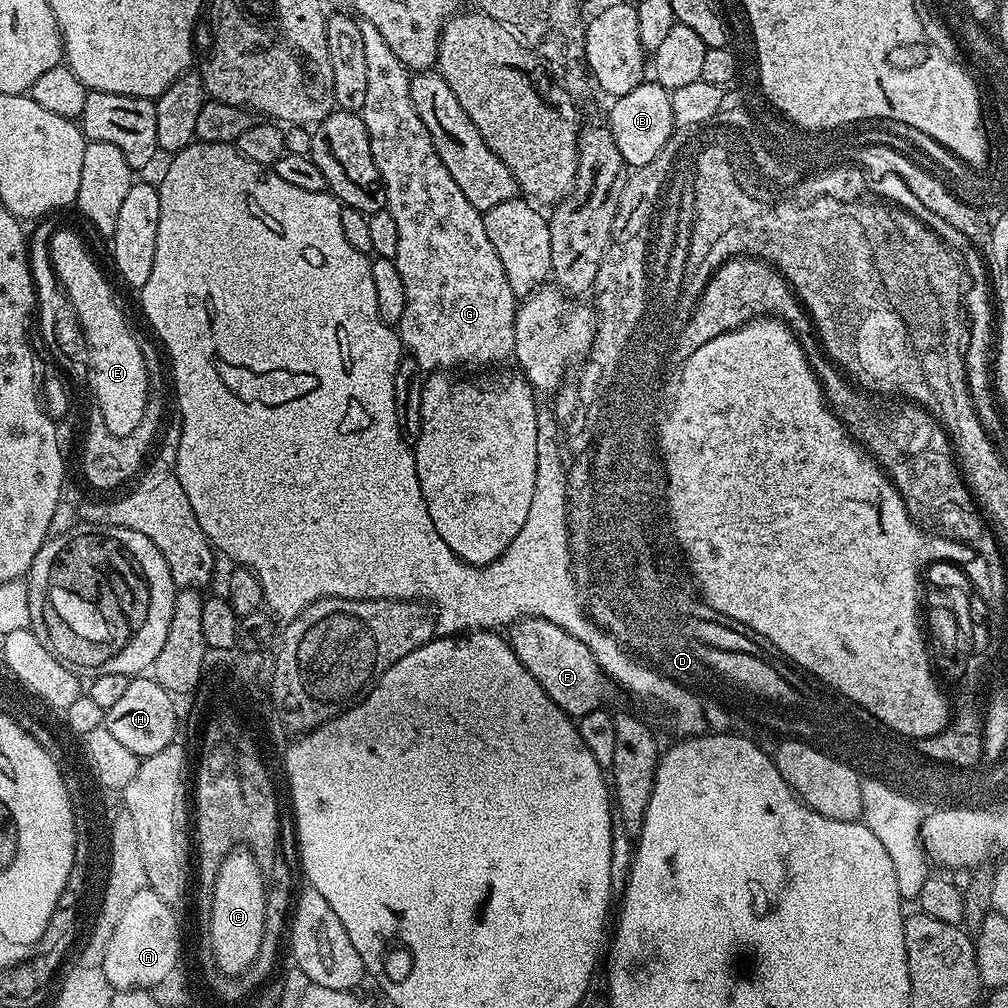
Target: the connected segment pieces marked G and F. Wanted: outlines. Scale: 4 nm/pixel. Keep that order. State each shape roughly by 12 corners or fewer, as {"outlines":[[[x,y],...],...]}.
{"outlines":[[[373,24],[362,115],[424,374],[516,350],[518,297]],[[524,617],[508,641],[550,699],[579,718],[601,707],[594,654],[554,622]]]}

